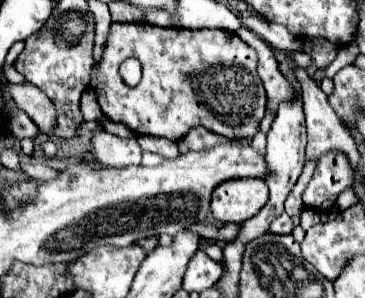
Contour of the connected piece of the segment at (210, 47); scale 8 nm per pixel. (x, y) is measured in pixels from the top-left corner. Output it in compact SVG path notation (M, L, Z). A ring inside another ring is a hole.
M147 22L135 24L111 24L107 46L99 62L99 86L97 100L103 114L113 120L129 126L137 136L161 136L167 140L181 140L191 128L205 126L215 134L225 138L247 138L251 140L259 122L265 116L265 88L257 76L257 52L241 42L235 32L225 30L177 30L177 28L159 28ZM135 56L143 64L143 78L133 88L127 86L119 76L119 66L125 58ZM211 68L211 76L199 76Z

